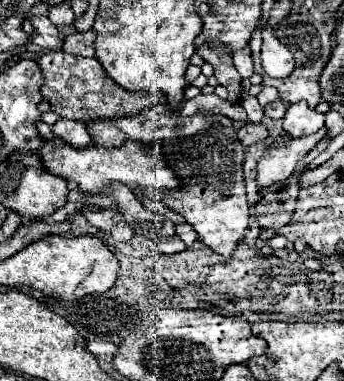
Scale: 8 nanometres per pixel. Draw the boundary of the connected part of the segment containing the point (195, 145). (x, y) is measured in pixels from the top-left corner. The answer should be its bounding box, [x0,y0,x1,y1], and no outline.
[87,105,249,257]

